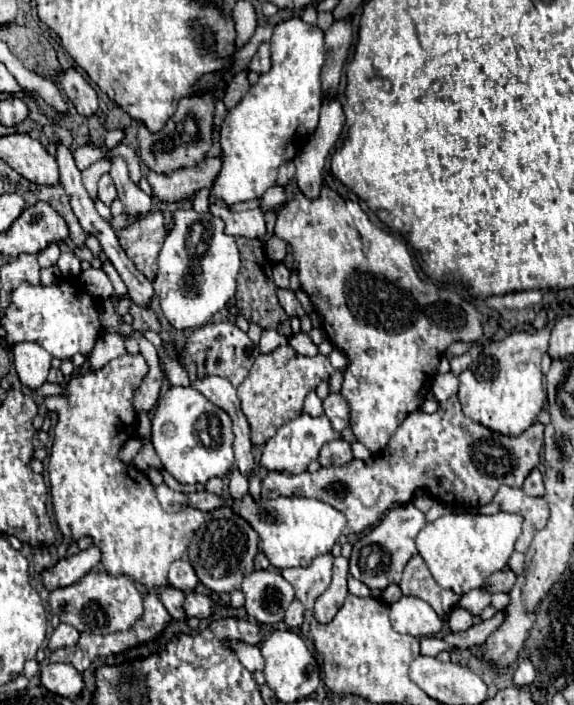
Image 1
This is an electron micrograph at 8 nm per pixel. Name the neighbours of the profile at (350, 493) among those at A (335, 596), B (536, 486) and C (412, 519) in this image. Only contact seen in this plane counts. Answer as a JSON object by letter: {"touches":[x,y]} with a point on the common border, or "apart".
{"A":"apart","B":{"touches":[528,475]},"C":{"touches":[382,517]}}

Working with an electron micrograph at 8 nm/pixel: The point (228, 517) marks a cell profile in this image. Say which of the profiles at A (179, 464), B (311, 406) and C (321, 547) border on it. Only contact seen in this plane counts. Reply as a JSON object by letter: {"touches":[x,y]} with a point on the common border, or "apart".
{"A":"apart","B":"apart","C":{"touches":[249,525]}}

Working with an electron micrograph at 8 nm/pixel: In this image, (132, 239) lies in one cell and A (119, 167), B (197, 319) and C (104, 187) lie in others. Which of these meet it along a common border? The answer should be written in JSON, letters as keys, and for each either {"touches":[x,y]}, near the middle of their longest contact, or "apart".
{"A":{"touches":[145,214]},"B":{"touches":[159,252]},"C":"apart"}

